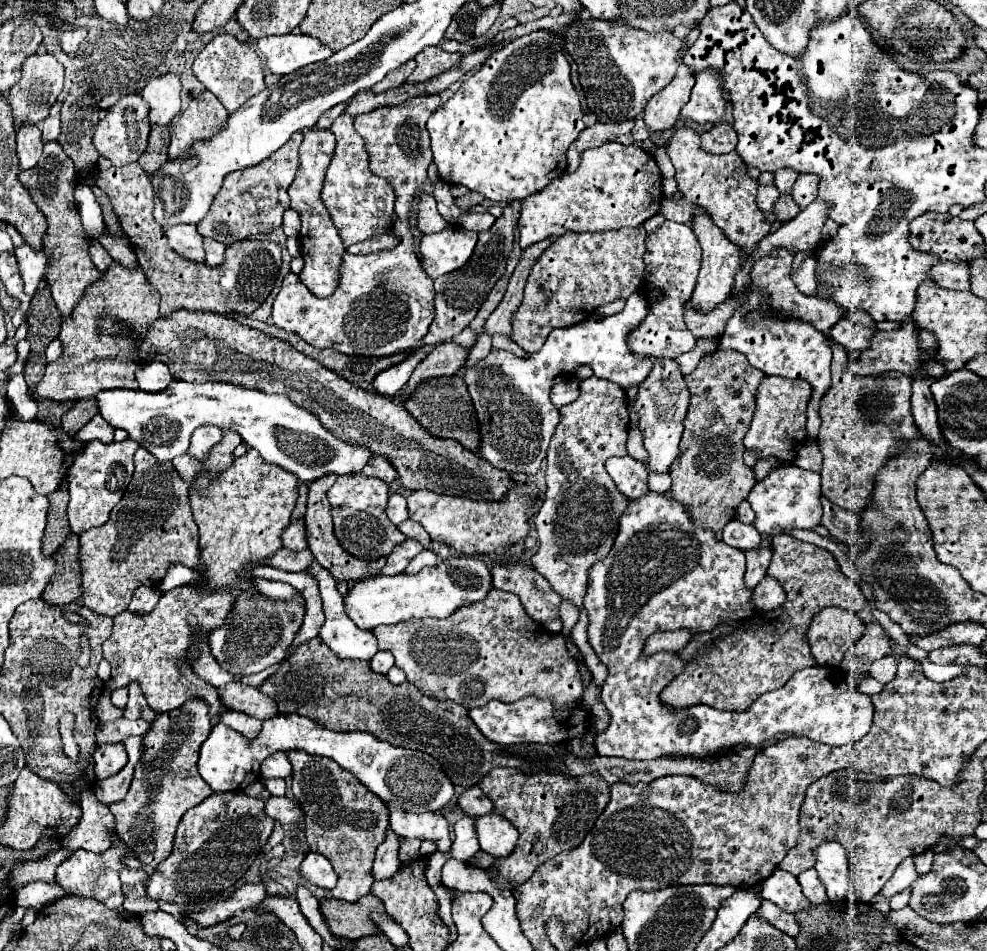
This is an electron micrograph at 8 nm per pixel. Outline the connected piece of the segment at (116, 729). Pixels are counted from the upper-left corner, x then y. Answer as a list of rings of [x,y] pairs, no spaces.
[[[128,718],[98,724],[98,728],[96,728],[96,744],[114,744],[114,742],[126,740],[128,736],[144,736],[144,732],[148,732],[150,724],[152,722],[128,720]]]

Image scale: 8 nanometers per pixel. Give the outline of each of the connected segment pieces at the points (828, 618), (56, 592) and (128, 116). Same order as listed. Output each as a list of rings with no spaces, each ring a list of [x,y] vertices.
[[[824,608],[808,628],[808,642],[818,666],[838,666],[862,634],[864,622],[856,614],[842,608]]]
[[[70,532],[64,544],[56,550],[56,572],[44,590],[42,598],[48,604],[70,604],[80,600],[80,560],[78,534]]]
[[[134,92],[134,94],[124,94],[114,106],[110,106],[106,110],[106,116],[96,124],[96,132],[94,132],[92,140],[94,140],[94,146],[100,152],[100,156],[108,158],[112,162],[112,166],[120,168],[130,162],[138,162],[138,158],[146,150],[148,130],[150,130],[148,104],[144,102],[144,98],[138,92]]]

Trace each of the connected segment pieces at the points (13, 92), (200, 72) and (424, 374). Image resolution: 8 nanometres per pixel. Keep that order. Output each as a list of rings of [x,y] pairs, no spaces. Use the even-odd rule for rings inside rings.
[[[48,52],[32,54],[30,58],[26,58],[26,62],[22,66],[22,80],[16,82],[8,94],[8,104],[14,112],[16,128],[26,122],[36,124],[36,122],[44,120],[50,112],[50,106],[56,102],[58,94],[62,92],[62,82],[64,82],[64,66],[52,54],[48,54]]]
[[[228,32],[214,36],[206,44],[206,48],[196,56],[196,60],[192,64],[192,72],[206,86],[206,90],[210,90],[214,96],[218,96],[218,100],[222,102],[222,106],[228,112],[238,110],[248,98],[256,96],[256,92],[262,92],[266,88],[264,66],[262,66],[260,56],[256,54],[256,50],[250,48],[248,40],[242,42]]]
[[[444,342],[438,348],[434,348],[412,372],[406,388],[402,388],[398,392],[398,398],[404,402],[404,396],[408,396],[408,392],[412,392],[412,388],[416,384],[420,384],[420,380],[426,378],[436,378],[436,376],[454,376],[458,372],[458,368],[462,368],[468,360],[468,352],[466,348],[462,348],[460,344],[454,342]]]

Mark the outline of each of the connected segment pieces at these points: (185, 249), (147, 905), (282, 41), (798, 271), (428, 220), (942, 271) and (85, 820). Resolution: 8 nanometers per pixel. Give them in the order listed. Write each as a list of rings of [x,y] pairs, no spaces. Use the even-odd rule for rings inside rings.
[[[176,224],[166,228],[168,244],[172,250],[176,250],[180,256],[186,256],[194,262],[204,262],[204,248],[202,248],[202,236],[198,234],[194,224]]]
[[[134,884],[124,888],[124,908],[132,914],[140,914],[140,912],[150,912],[158,908],[158,902],[152,900],[146,894],[146,886],[144,884]]]
[[[284,34],[268,36],[258,42],[258,52],[266,56],[266,66],[276,76],[292,74],[298,68],[326,60],[332,56],[332,48],[308,34]]]
[[[798,252],[794,256],[792,264],[792,280],[798,286],[800,292],[806,296],[812,296],[816,292],[816,280],[814,280],[814,256],[810,252]]]
[[[422,192],[420,194],[420,202],[416,208],[416,220],[418,220],[418,230],[422,234],[432,234],[432,232],[440,232],[446,228],[446,220],[438,214],[436,210],[436,200],[432,194]]]
[[[938,262],[932,272],[930,280],[940,284],[940,288],[950,288],[950,290],[968,290],[970,280],[968,280],[968,262]]]
[[[84,790],[80,794],[82,820],[80,824],[64,836],[64,852],[76,852],[80,848],[100,854],[110,848],[114,836],[114,816],[106,804],[100,804],[94,790]]]

